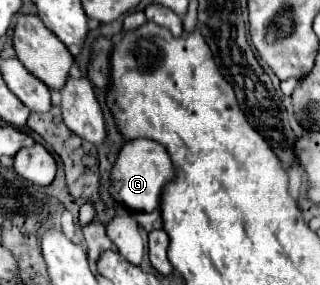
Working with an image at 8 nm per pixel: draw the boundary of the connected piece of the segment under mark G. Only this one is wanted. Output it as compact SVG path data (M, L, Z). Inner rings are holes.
M136 138L136 140L126 142L118 152L118 158L110 172L110 182L112 182L110 196L126 208L140 210L140 212L152 212L160 206L160 192L164 184L172 178L174 178L172 162L164 146L148 138Z

